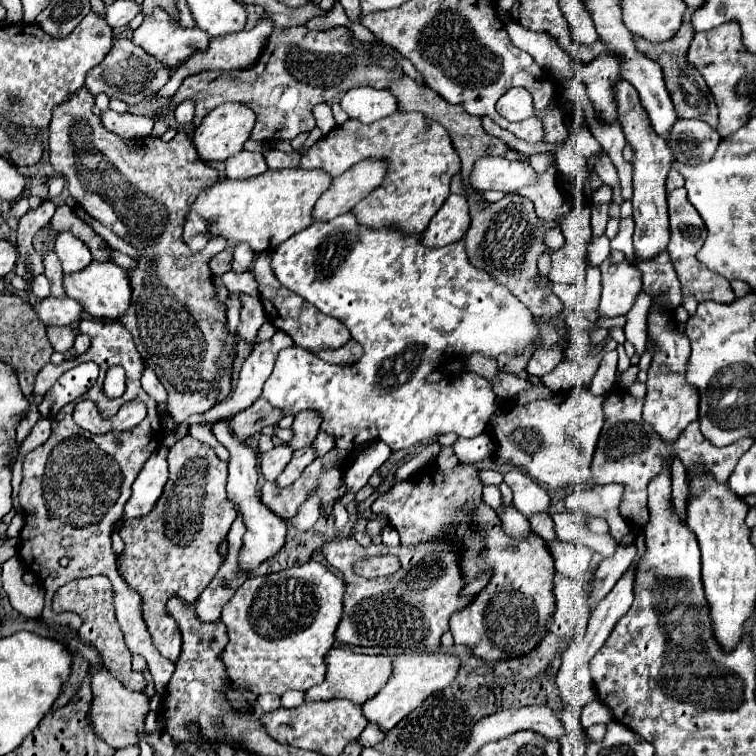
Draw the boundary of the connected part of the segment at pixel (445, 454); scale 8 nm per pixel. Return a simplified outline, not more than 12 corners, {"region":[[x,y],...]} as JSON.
{"region":[[442,447],[436,469],[448,471],[460,461],[452,447]]}

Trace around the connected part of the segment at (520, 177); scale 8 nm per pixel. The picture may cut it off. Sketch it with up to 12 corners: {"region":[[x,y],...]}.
{"region":[[482,157],[468,183],[488,189],[518,191],[538,173],[526,163]]}

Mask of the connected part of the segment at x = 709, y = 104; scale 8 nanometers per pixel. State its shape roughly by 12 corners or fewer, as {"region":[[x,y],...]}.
{"region":[[690,13],[674,39],[636,47],[662,67],[680,119],[718,127],[706,81],[688,63]]}

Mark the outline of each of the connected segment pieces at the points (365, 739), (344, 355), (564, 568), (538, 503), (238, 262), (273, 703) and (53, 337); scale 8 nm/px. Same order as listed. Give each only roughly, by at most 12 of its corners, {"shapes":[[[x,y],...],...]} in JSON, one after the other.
{"shapes":[[[376,724],[360,733],[356,741],[362,747],[374,747],[380,743],[385,734],[376,727]],[[350,339],[340,349],[316,355],[334,365],[352,365],[362,357],[362,347]],[[544,541],[556,571],[576,577],[592,551],[562,541]],[[520,469],[506,473],[514,507],[526,519],[550,509],[550,497]],[[246,243],[234,247],[234,271],[246,271],[254,259]],[[272,693],[258,697],[260,711],[270,713],[280,707],[280,697]],[[48,327],[48,339],[66,353],[80,335],[72,327]]]}

